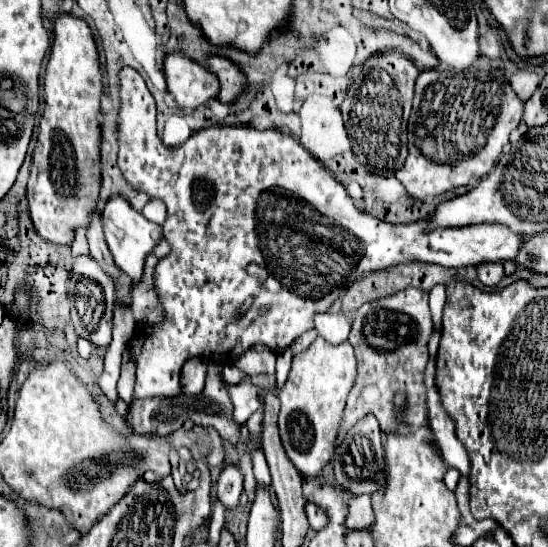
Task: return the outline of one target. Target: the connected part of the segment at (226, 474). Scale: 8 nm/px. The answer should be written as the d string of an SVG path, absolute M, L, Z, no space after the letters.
M227 463L219 475L217 497L227 509L233 509L235 505L239 505L241 491L243 491L243 471L237 463Z

